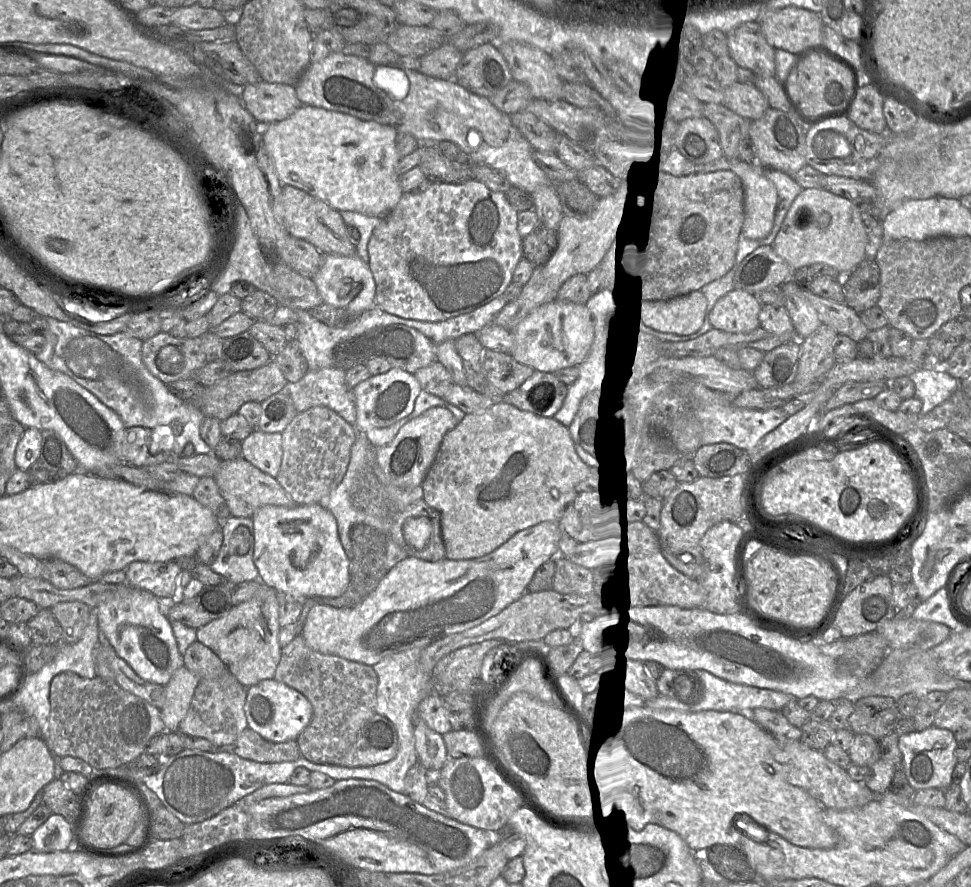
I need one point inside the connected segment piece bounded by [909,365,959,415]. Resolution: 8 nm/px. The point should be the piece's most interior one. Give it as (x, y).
(933, 386)

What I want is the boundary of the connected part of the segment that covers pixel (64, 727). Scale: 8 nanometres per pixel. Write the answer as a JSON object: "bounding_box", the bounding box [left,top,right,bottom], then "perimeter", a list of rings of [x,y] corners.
{"bounding_box":[45,672,166,770],"perimeter":[[[62,672],[52,679],[49,696],[49,730],[45,742],[50,752],[59,757],[80,758],[94,770],[117,768],[133,762],[145,752],[150,739],[166,729],[158,708],[124,690],[115,681],[108,682],[98,676],[83,678],[73,672]]]}

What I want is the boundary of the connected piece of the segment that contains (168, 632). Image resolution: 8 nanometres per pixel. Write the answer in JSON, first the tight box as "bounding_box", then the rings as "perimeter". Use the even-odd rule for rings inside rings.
{"bounding_box":[97,584,184,686],"perimeter":[[[128,584],[128,588],[97,606],[97,618],[100,632],[109,640],[117,655],[142,679],[165,686],[173,673],[184,665],[183,655],[178,650],[170,620],[164,615],[161,600],[151,592]]]}

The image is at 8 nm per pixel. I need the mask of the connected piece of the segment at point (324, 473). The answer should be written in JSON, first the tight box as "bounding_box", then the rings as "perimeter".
{"bounding_box":[276,406,357,505],"perimeter":[[[324,406],[298,412],[282,431],[282,461],[276,476],[281,487],[298,505],[320,503],[345,476],[357,429],[339,414]]]}

